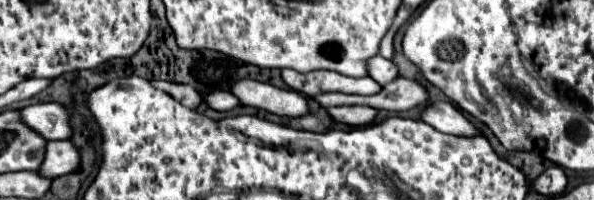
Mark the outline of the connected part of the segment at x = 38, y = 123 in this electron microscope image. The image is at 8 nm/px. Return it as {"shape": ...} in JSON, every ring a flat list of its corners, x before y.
{"shape":[[41,103,41,105,29,105,21,111,23,123,27,127,35,129,35,133,43,135,43,139,69,139,71,127,69,127,69,113,59,103]]}

